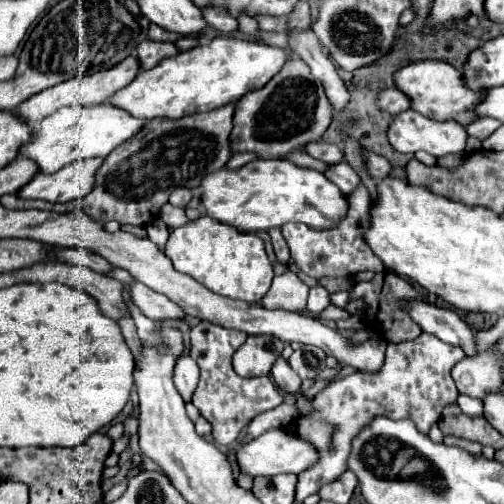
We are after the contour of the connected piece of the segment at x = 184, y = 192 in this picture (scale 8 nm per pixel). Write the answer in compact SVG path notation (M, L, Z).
M176 189L172 195L170 195L170 203L174 207L180 207L180 209L186 209L186 205L190 203L192 199L192 191L190 189Z

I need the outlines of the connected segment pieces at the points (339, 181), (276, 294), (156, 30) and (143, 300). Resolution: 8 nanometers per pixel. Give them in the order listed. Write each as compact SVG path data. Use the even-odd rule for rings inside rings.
M346 161L332 165L332 167L326 171L326 177L328 177L330 181L334 181L338 187L342 187L342 191L344 191L346 195L352 193L352 191L360 185L360 177L356 175L356 171L354 171Z
M280 275L274 277L270 291L262 299L262 305L266 309L300 311L306 307L306 297L308 297L308 285L300 281L298 275Z
M150 25L150 31L148 31L148 39L154 39L154 41L176 41L180 35L176 33L170 33L170 31L164 31L162 27L158 25Z
M138 281L132 285L130 293L132 293L132 301L140 307L140 311L154 321L180 321L186 317L182 307L178 307L166 295L156 293Z

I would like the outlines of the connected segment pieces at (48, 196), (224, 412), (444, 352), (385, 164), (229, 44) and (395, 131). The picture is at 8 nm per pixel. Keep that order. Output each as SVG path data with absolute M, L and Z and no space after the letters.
M86 159L70 163L52 175L36 173L16 195L20 199L42 199L50 203L68 203L82 199L94 187L94 173L102 159Z
M200 321L190 331L190 357L200 367L200 381L192 403L212 423L212 437L220 445L232 445L256 415L282 403L282 395L268 377L240 377L234 371L232 355L246 341L246 337L248 335L242 331L226 329L210 321Z
M420 333L416 339L402 343L388 343L386 361L380 373L352 373L332 381L314 397L316 413L308 417L304 429L294 429L300 437L312 441L318 447L320 461L308 471L298 475L296 503L302 503L308 495L318 493L326 483L332 483L346 471L346 459L350 455L350 441L378 415L386 415L394 421L410 417L418 431L428 433L432 425L442 417L446 405L456 403L458 389L450 377L452 367L462 361L466 353L460 347L448 345L430 333Z
M364 151L366 155L366 165L368 165L368 171L374 179L384 179L392 173L392 165L388 159L376 155L376 153L370 153L370 151Z
M220 35L190 51L164 59L154 69L140 71L136 79L122 91L116 91L106 103L126 109L130 115L152 119L182 119L186 115L214 111L226 103L238 101L242 95L262 89L286 63L280 47L250 41L240 35Z
M408 109L404 113L398 113L388 129L388 139L392 143L392 147L400 153L416 153L416 151L426 151L430 155L444 157L450 153L462 153L466 147L466 139L468 133L460 123L454 121L436 121L436 119L426 119L424 115Z

